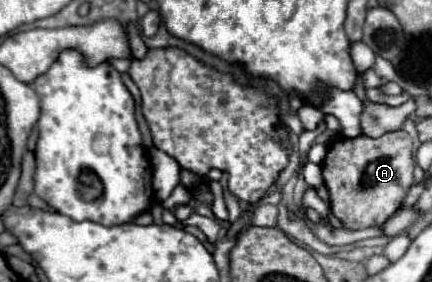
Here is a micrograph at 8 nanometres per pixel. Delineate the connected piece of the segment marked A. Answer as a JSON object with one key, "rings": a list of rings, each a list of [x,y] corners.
{"rings":[[[403,130],[389,132],[381,138],[341,138],[329,146],[321,172],[331,210],[347,230],[381,226],[401,208],[401,200],[413,184],[411,138]]]}

